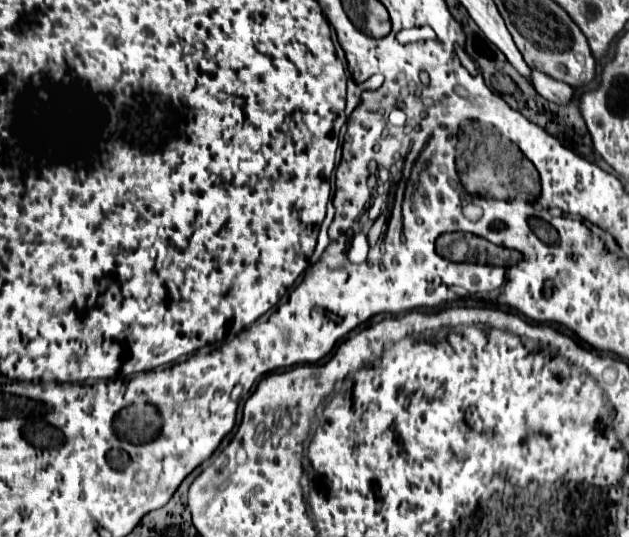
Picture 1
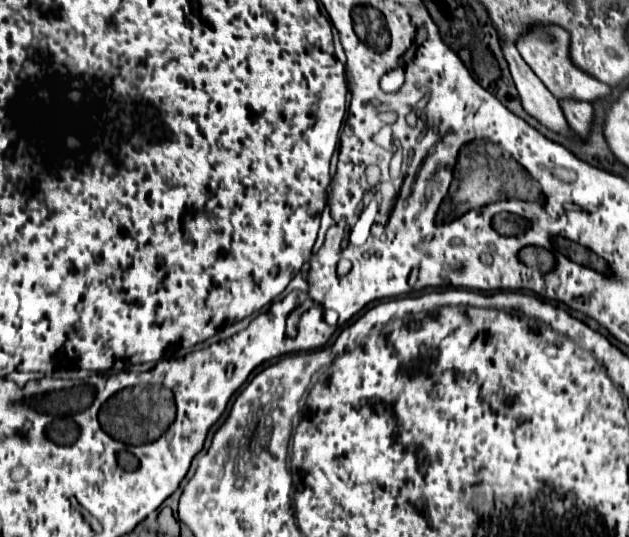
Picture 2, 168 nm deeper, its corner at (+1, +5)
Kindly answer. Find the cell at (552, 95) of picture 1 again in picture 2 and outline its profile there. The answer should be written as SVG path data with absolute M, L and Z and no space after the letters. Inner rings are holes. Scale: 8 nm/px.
M563 100L561 102L563 114L569 122L569 126L583 138L587 140L587 136L591 134L593 122L595 122L595 112L593 106L589 102L575 102L575 100Z

